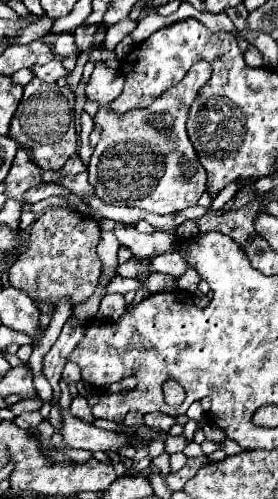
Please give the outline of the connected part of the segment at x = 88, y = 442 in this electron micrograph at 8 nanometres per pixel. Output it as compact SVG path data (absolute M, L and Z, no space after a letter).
M59 408L61 414L61 438L63 438L63 446L71 448L71 450L103 450L103 452L119 452L119 448L123 444L131 444L133 438L123 436L123 434L115 434L115 432L107 432L101 428L95 428L93 424L85 424L81 420L77 420L69 410Z

